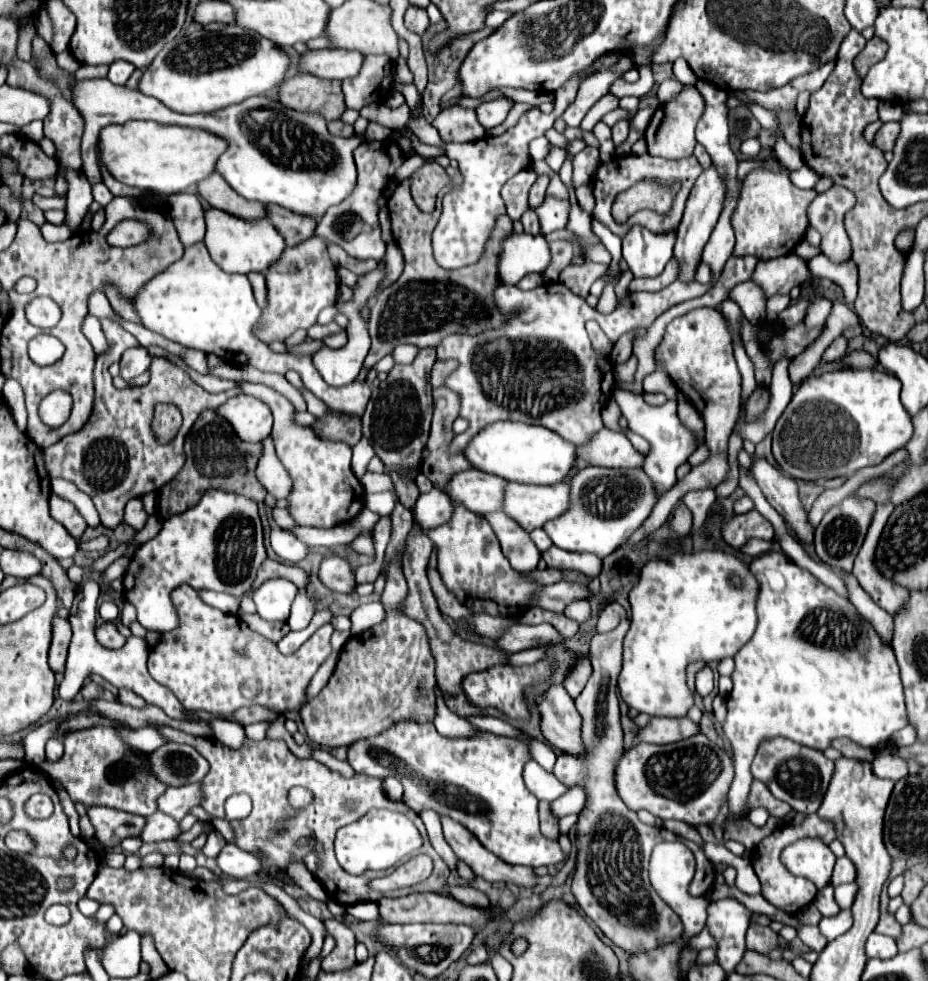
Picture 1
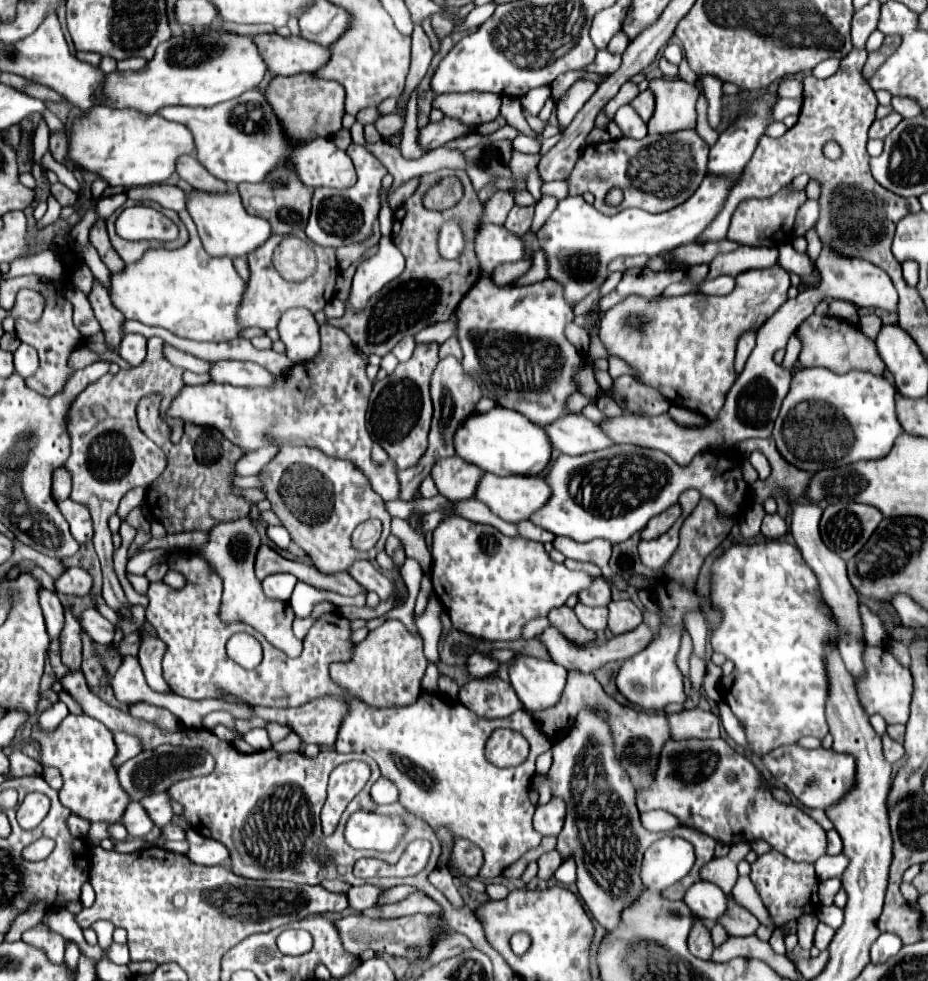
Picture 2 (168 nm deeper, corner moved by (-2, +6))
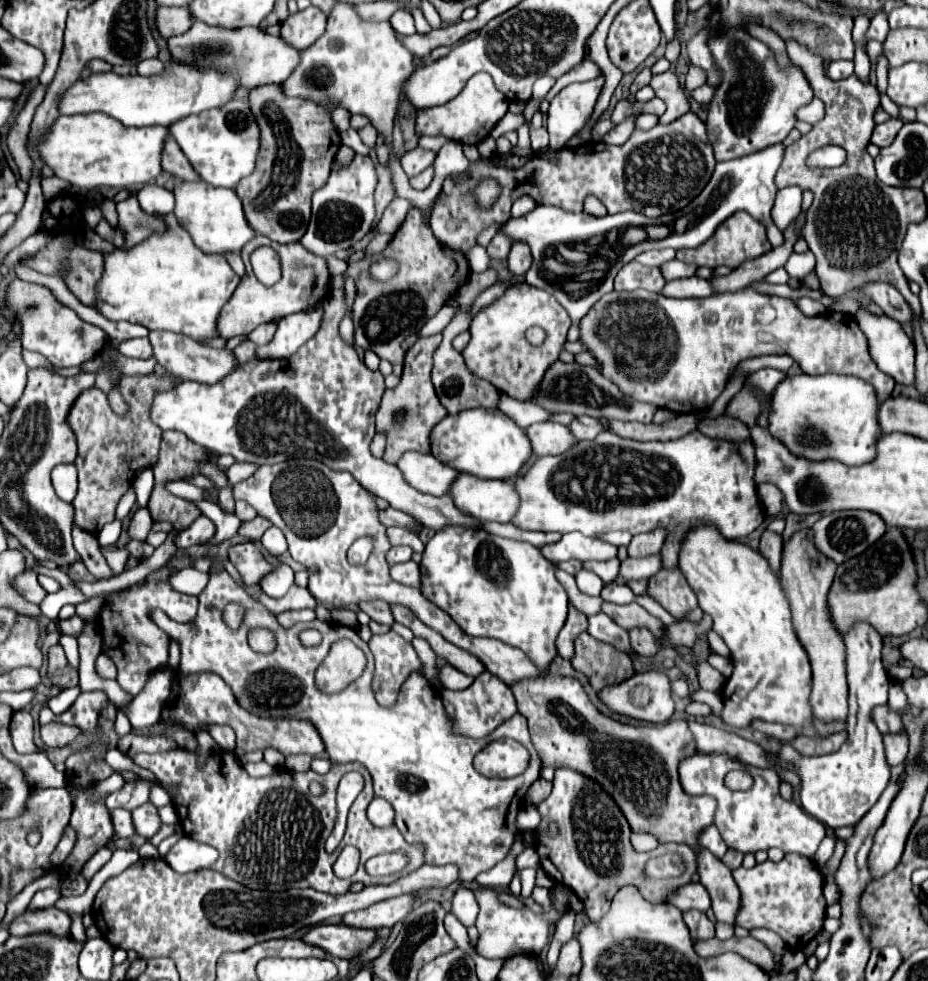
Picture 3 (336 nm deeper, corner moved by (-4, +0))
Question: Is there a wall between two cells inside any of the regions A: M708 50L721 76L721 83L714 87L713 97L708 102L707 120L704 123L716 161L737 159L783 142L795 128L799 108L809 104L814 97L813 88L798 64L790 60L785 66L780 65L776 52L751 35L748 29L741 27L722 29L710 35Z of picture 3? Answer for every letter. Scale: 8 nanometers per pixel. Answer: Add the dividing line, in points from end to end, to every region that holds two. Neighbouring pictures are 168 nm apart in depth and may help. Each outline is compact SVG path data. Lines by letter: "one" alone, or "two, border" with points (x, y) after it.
A: one

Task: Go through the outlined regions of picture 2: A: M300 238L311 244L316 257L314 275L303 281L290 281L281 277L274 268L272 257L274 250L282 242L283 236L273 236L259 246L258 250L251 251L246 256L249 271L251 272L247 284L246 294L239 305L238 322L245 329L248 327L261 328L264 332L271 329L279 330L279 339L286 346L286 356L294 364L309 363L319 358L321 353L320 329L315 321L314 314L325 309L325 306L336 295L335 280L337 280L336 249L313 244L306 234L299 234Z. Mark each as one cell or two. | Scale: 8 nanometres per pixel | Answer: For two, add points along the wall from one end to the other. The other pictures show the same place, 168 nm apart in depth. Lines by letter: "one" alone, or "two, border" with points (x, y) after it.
A: two, border (313, 314), (306, 308), (292, 307), (280, 316), (276, 328)

